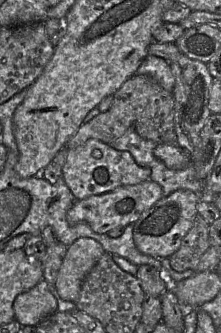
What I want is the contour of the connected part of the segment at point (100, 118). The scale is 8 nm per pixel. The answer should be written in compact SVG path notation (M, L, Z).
M135 74L117 90L113 97L113 103L107 111L100 112L91 121L83 123L67 141L65 145L67 151L83 145L89 139L98 139L110 144L129 128L133 128L140 137L158 144L175 143L174 96L171 91L162 88L149 76Z

